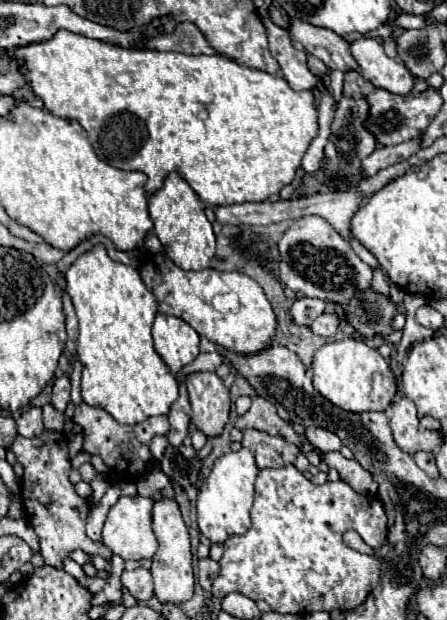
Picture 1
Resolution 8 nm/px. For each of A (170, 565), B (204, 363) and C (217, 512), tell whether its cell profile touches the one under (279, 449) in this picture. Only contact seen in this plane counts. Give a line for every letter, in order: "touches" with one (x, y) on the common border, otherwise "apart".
A: apart
B: apart
C: touches (253, 456)

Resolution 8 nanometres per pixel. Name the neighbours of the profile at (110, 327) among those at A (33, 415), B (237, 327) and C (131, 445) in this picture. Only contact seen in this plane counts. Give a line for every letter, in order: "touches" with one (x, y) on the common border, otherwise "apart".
A: apart
B: touches (149, 288)
C: touches (120, 421)

